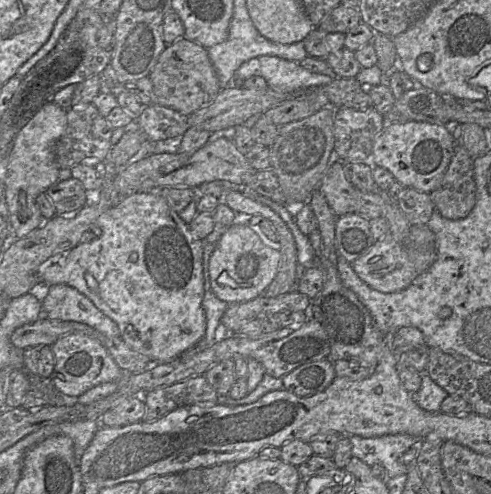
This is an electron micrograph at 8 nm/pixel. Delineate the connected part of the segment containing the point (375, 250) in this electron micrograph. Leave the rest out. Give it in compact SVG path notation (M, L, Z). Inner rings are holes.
M427 224L410 225L405 243L396 242L390 233L375 240L366 254L351 263L356 275L369 287L382 292L393 293L408 287L422 272L427 270L436 258L436 238Z

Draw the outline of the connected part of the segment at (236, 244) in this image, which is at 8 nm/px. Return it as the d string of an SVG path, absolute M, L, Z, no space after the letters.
M232 223L215 243L209 257L209 277L214 294L227 304L263 295L274 279L280 262L279 242L272 242L249 224Z

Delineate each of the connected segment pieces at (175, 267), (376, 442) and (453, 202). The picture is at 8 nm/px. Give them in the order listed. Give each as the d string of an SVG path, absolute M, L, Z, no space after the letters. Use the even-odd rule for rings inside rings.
M157 191L137 192L121 199L99 216L95 226L101 230L99 237L41 264L37 284L65 284L78 290L117 324L121 339L130 349L148 357L153 364L170 362L193 348L203 338L206 327L202 307L203 241L193 237L188 224Z
M407 434L383 435L364 438L348 436L351 454L368 466L379 464L387 471L387 477L406 475L408 465L401 462L401 456L411 446L418 445L422 439Z
M455 144L439 185L429 193L434 208L444 218L462 219L475 205L475 191L473 158L462 145Z

